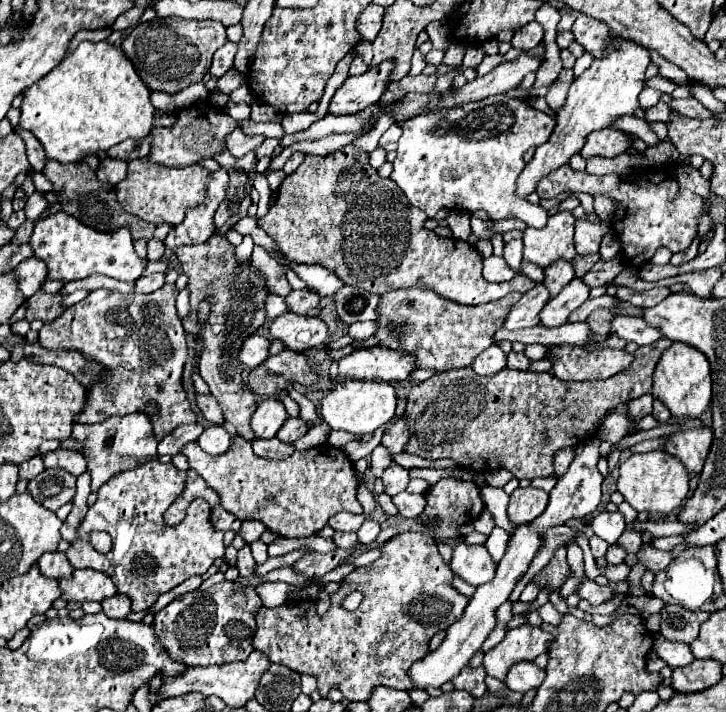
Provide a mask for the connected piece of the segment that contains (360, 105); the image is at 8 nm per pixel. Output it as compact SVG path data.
M383 61L379 63L379 67L373 67L365 71L363 75L347 77L347 81L333 95L329 113L349 115L349 113L357 113L365 109L371 103L377 103L389 87L391 67L395 67L395 63Z

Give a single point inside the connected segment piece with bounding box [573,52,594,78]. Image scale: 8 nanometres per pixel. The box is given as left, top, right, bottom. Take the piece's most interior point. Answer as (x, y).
(584, 62)

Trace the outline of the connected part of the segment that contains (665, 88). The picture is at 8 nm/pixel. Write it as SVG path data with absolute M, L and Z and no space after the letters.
M655 75L655 77L651 77L649 81L647 81L647 87L651 87L651 89L657 89L657 91L663 91L663 93L673 93L675 89L677 89L677 83L673 81L673 79L669 79L669 77L663 77L663 75Z

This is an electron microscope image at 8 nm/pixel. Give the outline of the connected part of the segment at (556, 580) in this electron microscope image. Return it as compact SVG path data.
M561 547L561 549L555 553L553 561L535 577L535 581L537 581L541 587L547 585L547 587L553 591L553 589L557 589L557 587L561 587L561 585L565 583L567 575L569 575L569 565L567 565L567 559L565 559L565 547Z

